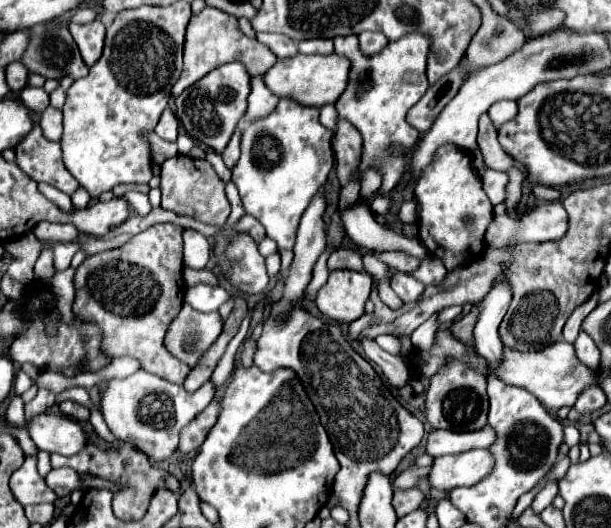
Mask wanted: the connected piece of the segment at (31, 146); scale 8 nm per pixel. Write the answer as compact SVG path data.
M38 114L32 118L32 132L16 146L16 164L36 182L46 182L66 194L72 194L80 184L76 184L76 180L72 180L72 174L64 168L60 144L44 138L38 124Z

